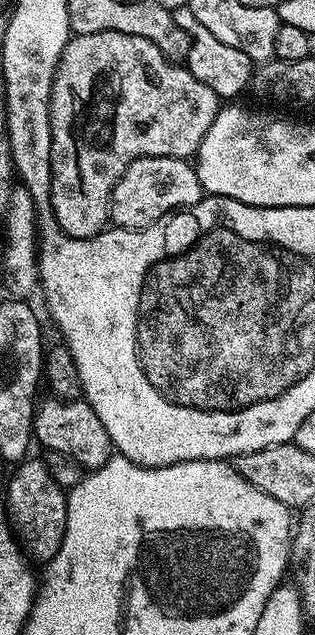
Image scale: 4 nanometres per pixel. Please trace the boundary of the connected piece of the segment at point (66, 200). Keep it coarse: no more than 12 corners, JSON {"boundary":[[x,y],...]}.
{"boundary":[[73,34],[52,215],[99,235],[142,157],[195,156],[222,100],[146,37]]}

